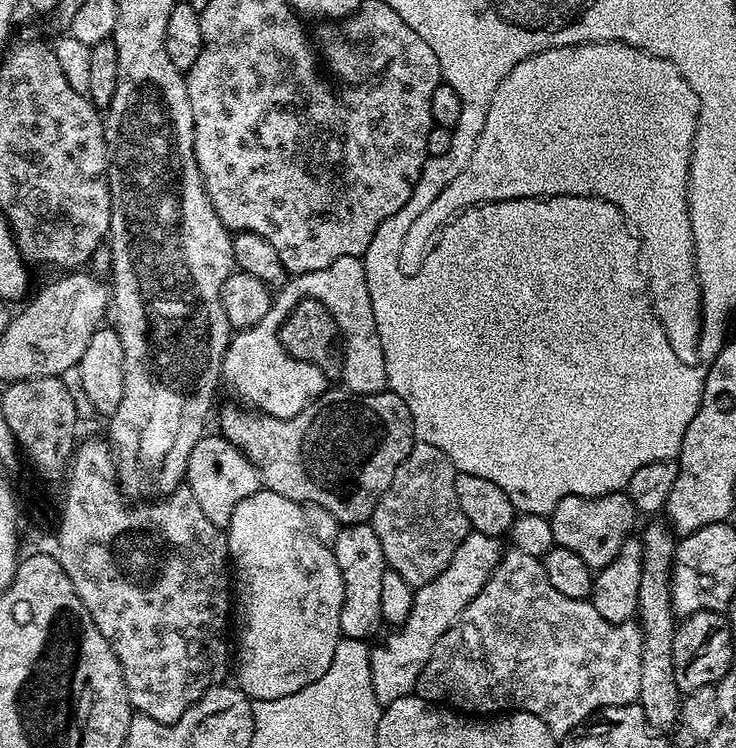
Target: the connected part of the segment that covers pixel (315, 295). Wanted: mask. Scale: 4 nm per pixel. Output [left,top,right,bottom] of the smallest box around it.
[220,256,388,418]

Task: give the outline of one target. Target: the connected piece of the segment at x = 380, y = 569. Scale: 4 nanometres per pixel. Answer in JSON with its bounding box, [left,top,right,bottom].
[331,523,386,641]

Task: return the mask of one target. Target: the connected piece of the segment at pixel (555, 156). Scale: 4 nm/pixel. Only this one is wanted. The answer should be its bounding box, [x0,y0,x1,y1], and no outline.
[398,40,700,365]

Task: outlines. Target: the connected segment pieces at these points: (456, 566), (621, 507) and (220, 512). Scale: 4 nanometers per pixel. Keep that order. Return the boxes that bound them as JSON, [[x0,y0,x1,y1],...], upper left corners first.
[[370,531,502,706],[548,490,638,570],[186,434,262,530]]

